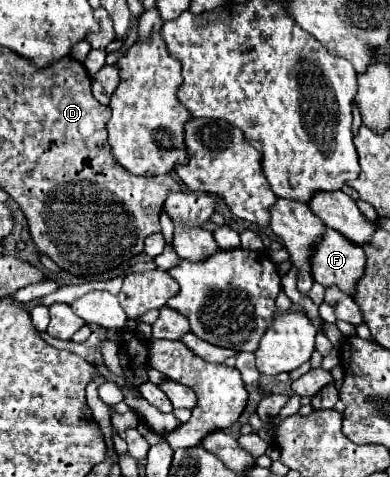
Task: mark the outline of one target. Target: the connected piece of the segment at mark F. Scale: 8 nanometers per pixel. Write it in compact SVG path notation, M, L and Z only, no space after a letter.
M327 227L327 231L323 233L323 243L319 243L319 247L315 247L315 255L311 255L313 279L317 283L321 283L323 287L337 285L341 291L353 295L355 281L363 275L363 267L365 267L363 249L355 247L355 243L351 243L349 239L343 239L343 235L339 235L339 231L331 231Z

